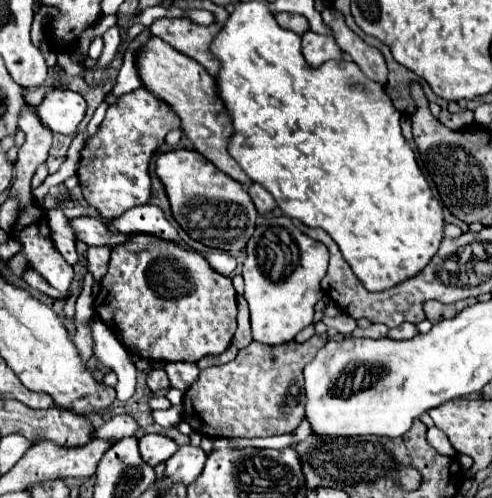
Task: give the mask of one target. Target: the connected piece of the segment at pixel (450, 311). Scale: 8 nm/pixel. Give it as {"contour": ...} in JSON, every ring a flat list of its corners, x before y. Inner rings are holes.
{"contour":[[472,297,470,299,464,299,464,301,458,301,454,305,444,305,444,303,438,303,438,301,428,301,428,303,424,303,424,311,426,311,428,321,438,323,442,319,454,317,460,309,464,309,464,307,472,305,472,303,476,303,476,299,472,299]]}

